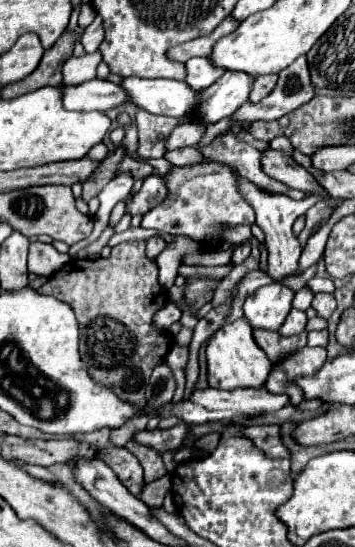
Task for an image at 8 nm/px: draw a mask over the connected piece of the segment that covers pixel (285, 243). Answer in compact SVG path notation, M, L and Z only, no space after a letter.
M237 175L237 189L239 193L245 197L245 201L255 209L255 217L257 217L257 225L261 227L261 231L265 233L265 247L269 251L269 273L275 281L283 279L285 275L295 275L297 273L297 261L299 261L299 255L301 255L301 245L297 241L297 237L291 233L291 225L293 221L303 215L311 205L315 205L319 201L319 197L315 195L309 195L305 197L303 201L295 201L287 195L281 195L281 193L269 193L269 191L263 191L261 187L257 187L253 181L249 181L247 177L243 175Z

